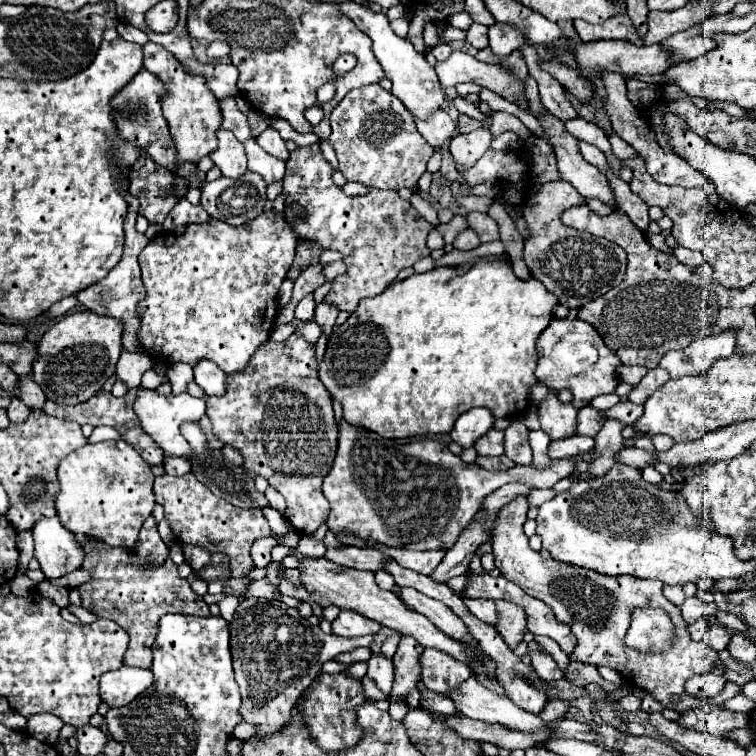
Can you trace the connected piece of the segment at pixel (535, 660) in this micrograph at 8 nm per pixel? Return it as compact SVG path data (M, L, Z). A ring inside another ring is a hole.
M531 651L529 657L531 657L533 669L539 673L539 677L541 677L543 681L551 683L551 681L557 681L557 679L563 677L561 669L557 667L557 663L553 661L553 657L551 657L547 651Z

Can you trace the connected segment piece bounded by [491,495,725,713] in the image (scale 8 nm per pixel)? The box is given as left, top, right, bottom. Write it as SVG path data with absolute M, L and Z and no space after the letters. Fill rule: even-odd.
M519 495L497 513L495 529L491 533L495 567L501 571L505 579L525 589L527 595L547 603L561 623L571 625L571 631L579 641L571 659L589 663L595 667L607 665L619 671L627 685L633 683L645 689L657 701L661 701L663 707L675 709L679 713L700 707L702 703L699 699L693 699L685 693L683 689L685 681L701 673L724 675L724 665L717 651L713 651L705 639L693 641L689 637L687 625L681 617L679 607L675 607L663 595L663 583L641 581L641 579L625 577L625 575L607 577L607 575L601 575L583 567L567 565L555 559L543 559L541 553L529 547L529 539L523 533L523 523L527 521L527 509L529 509L527 497ZM635 607L661 607L671 617L675 625L675 639L667 651L639 653L637 649L629 649L623 643L625 629L629 627L629 615Z

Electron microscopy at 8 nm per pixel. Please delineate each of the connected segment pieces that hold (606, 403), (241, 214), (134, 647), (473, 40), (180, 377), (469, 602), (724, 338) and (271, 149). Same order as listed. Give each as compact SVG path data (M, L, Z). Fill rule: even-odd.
M609 393L609 395L599 395L597 399L593 399L593 401L591 401L591 405L593 405L595 409L607 411L607 409L615 407L619 401L621 401L621 399L619 399L619 395L617 395L617 393Z
M247 171L237 179L219 177L219 179L211 181L211 183L207 183L201 189L201 205L205 207L205 211L213 219L219 219L223 223L229 223L229 225L237 227L237 225L243 225L247 219L253 219L259 213L263 213L263 205L267 201L265 191L267 191L265 179L261 179L261 175L257 175L253 171Z
M153 517L143 523L135 551L121 547L113 549L99 539L89 539L85 543L85 561L81 569L91 573L91 581L79 587L83 607L101 619L115 621L131 637L123 661L129 667L151 667L151 647L157 637L161 615L211 615L203 597L191 591L187 579L179 577L177 565L171 561L169 549L161 541Z
M473 23L471 29L467 31L467 43L471 43L475 49L485 49L489 47L489 39L487 39L487 27Z
M175 363L167 369L167 377L171 381L173 393L183 393L187 391L187 383L193 379L193 367L185 365L185 363Z
M463 599L463 601L465 601L465 605L469 607L469 611L471 611L477 619L495 625L495 621L497 621L497 611L495 611L495 603L493 603L493 601L487 601L487 599Z
M725 331L719 335L699 339L685 349L669 351L661 357L659 367L665 369L671 379L679 379L685 375L701 375L713 365L713 361L729 357L733 349L735 331Z
M267 127L257 139L255 139L269 155L287 161L289 159L289 151L285 149L285 141L279 137L279 133L273 127Z

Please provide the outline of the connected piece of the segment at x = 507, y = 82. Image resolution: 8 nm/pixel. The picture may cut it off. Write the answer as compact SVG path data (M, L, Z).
M453 49L447 61L437 63L435 71L439 73L439 81L443 87L453 87L459 83L475 83L505 97L507 101L513 103L519 103L523 99L527 101L523 93L523 81L519 81L511 71L507 71L501 65L481 63L461 49Z

